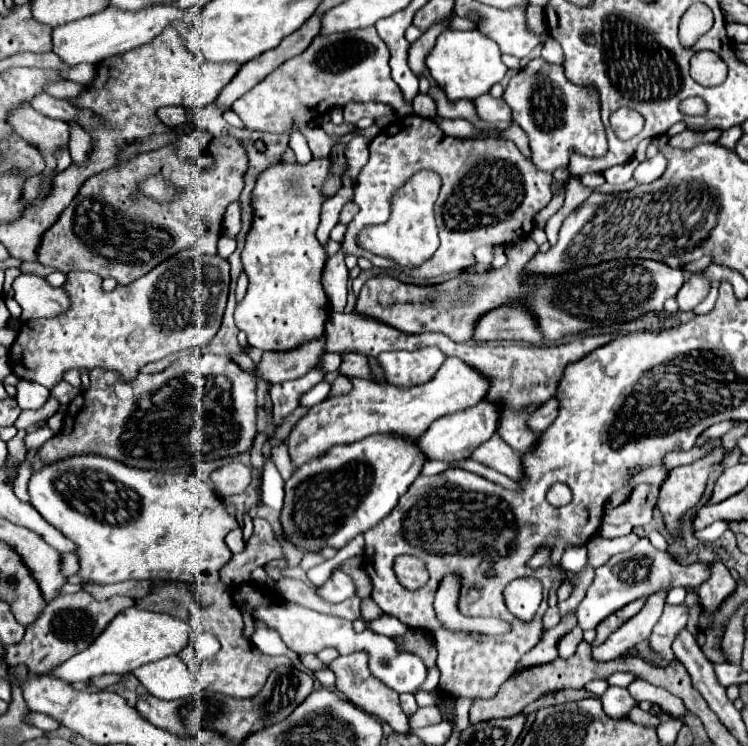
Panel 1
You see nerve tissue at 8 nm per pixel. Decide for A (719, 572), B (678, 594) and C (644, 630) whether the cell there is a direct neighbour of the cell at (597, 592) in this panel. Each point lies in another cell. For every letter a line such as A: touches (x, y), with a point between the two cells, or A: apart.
A: touches (708, 576)
B: touches (676, 587)
C: touches (656, 593)

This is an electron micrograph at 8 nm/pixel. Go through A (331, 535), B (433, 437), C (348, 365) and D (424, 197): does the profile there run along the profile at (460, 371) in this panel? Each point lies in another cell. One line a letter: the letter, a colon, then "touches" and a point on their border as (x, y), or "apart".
A: touches (355, 442)
B: touches (446, 415)
C: touches (360, 377)
D: apart

